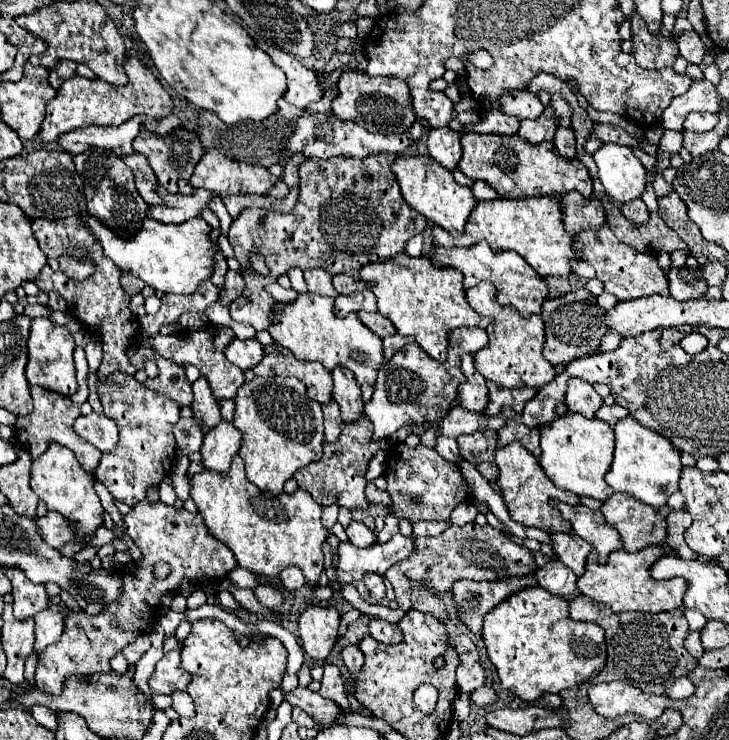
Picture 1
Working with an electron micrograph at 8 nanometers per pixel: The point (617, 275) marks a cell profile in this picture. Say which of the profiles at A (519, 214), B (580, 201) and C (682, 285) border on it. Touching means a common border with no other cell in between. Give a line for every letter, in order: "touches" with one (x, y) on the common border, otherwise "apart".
A: touches (578, 248)
B: touches (590, 232)
C: touches (668, 284)

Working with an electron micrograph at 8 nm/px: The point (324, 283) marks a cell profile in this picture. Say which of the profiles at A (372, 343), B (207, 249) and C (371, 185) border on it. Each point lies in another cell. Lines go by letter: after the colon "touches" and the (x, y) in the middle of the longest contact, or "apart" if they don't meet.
A: touches (320, 294)
B: apart
C: touches (321, 268)

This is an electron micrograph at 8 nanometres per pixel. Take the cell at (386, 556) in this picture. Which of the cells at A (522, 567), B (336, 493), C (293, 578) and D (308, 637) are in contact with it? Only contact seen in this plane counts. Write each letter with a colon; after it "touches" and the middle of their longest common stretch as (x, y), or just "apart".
A: touches (404, 558)
B: apart
C: apart
D: apart

